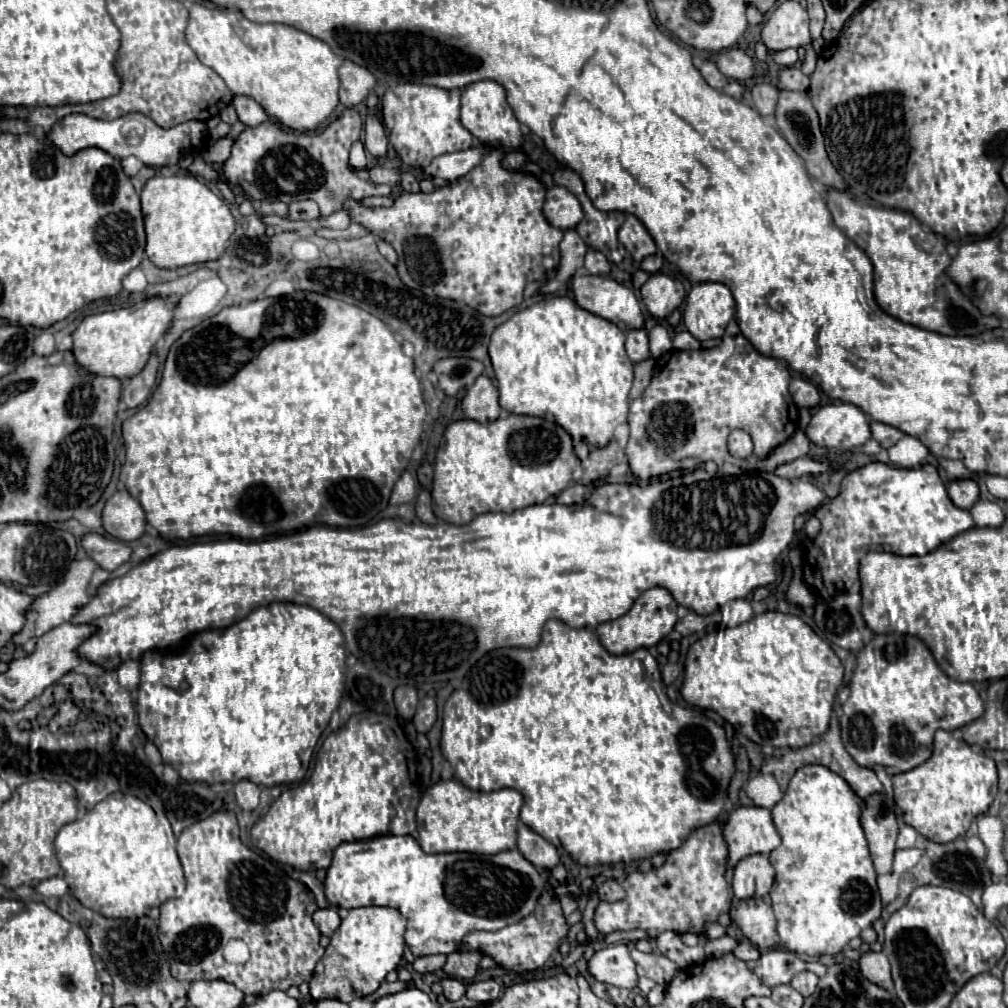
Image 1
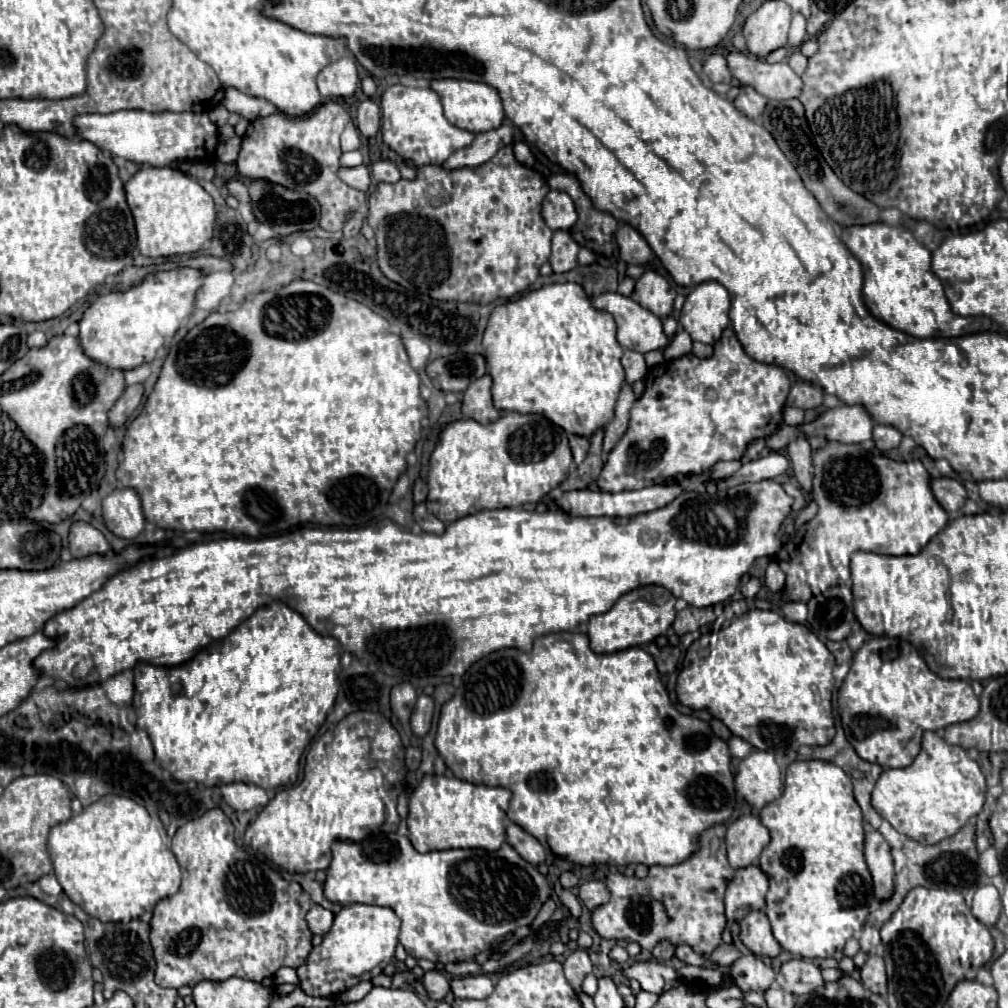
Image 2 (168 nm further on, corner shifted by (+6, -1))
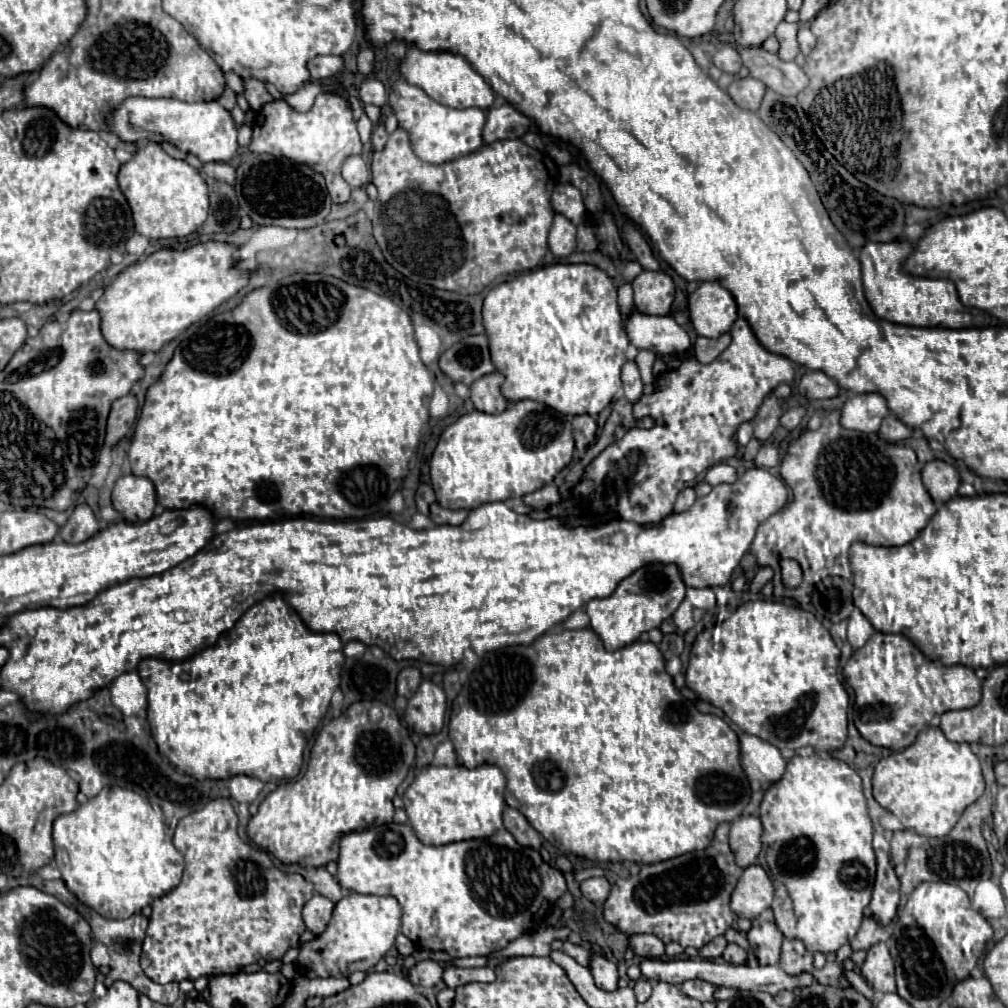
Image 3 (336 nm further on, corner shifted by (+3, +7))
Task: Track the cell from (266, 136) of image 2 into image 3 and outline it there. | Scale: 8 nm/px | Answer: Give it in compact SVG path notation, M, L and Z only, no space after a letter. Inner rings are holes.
M323 92L315 98L309 112L299 114L287 102L273 100L265 104L253 118L253 140L249 144L251 152L271 154L277 158L287 158L297 164L305 164L319 172L329 188L333 204L345 204L351 198L351 186L341 176L341 164L353 154L361 154L361 140L351 116L349 102L335 92Z

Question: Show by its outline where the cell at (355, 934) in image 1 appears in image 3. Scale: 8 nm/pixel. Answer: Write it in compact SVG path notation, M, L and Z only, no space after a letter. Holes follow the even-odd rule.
M351 892L335 904L323 934L305 942L299 950L299 972L307 978L349 978L357 970L371 970L395 944L401 928L401 906L391 896L365 896Z

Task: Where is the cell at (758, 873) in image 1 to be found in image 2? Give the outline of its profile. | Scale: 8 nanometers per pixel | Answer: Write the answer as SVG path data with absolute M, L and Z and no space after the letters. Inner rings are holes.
M758 866L736 870L726 890L726 916L734 916L736 910L762 910L766 892L768 878Z

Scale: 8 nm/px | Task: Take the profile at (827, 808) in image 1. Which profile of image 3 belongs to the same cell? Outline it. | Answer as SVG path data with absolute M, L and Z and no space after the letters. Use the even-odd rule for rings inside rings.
M793 756L787 764L787 770L779 782L775 782L767 792L761 802L761 822L763 822L763 848L765 848L765 860L767 860L767 872L775 884L775 900L771 904L775 912L775 924L783 932L785 938L797 938L805 944L809 952L837 952L843 944L847 944L857 930L861 928L861 920L867 915L865 908L871 902L871 892L873 892L873 882L875 882L875 854L871 846L871 836L873 836L873 824L869 818L867 810L867 800L863 800L863 788L861 788L861 778L853 768L849 768L845 762L833 758L833 756Z

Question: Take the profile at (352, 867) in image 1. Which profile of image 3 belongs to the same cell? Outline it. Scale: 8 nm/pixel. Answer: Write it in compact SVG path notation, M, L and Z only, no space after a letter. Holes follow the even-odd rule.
M387 824L345 834L339 842L337 880L345 890L359 894L395 896L403 908L401 933L417 948L443 950L451 958L487 956L505 948L517 936L533 928L533 922L537 926L547 916L551 910L549 898L559 898L567 890L563 874L545 864L537 850L517 844L507 830L481 840L425 846L417 840L409 824Z

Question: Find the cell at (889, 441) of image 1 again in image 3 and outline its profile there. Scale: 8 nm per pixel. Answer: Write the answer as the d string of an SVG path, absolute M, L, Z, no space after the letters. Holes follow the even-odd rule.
M889 414L881 428L879 428L879 434L887 440L887 442L899 442L899 440L905 440L911 436L911 428L907 428L901 420L897 420L897 416Z

